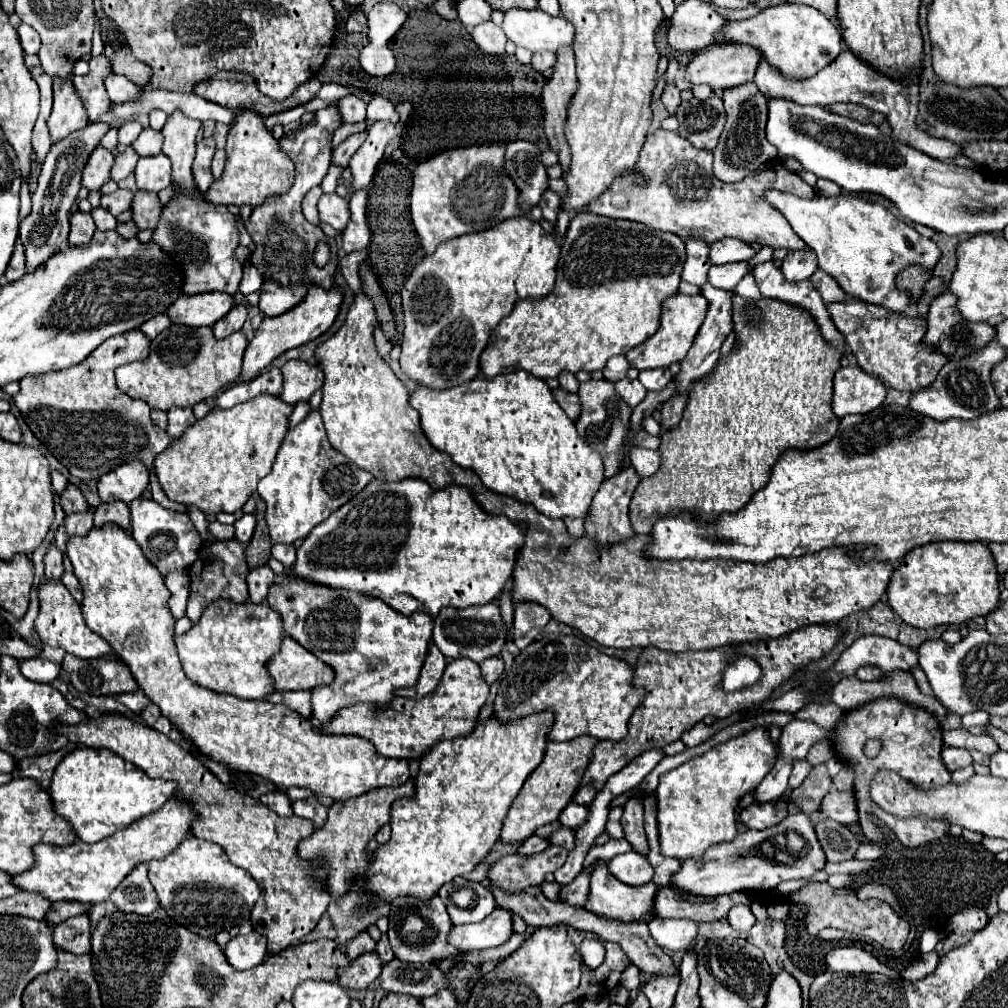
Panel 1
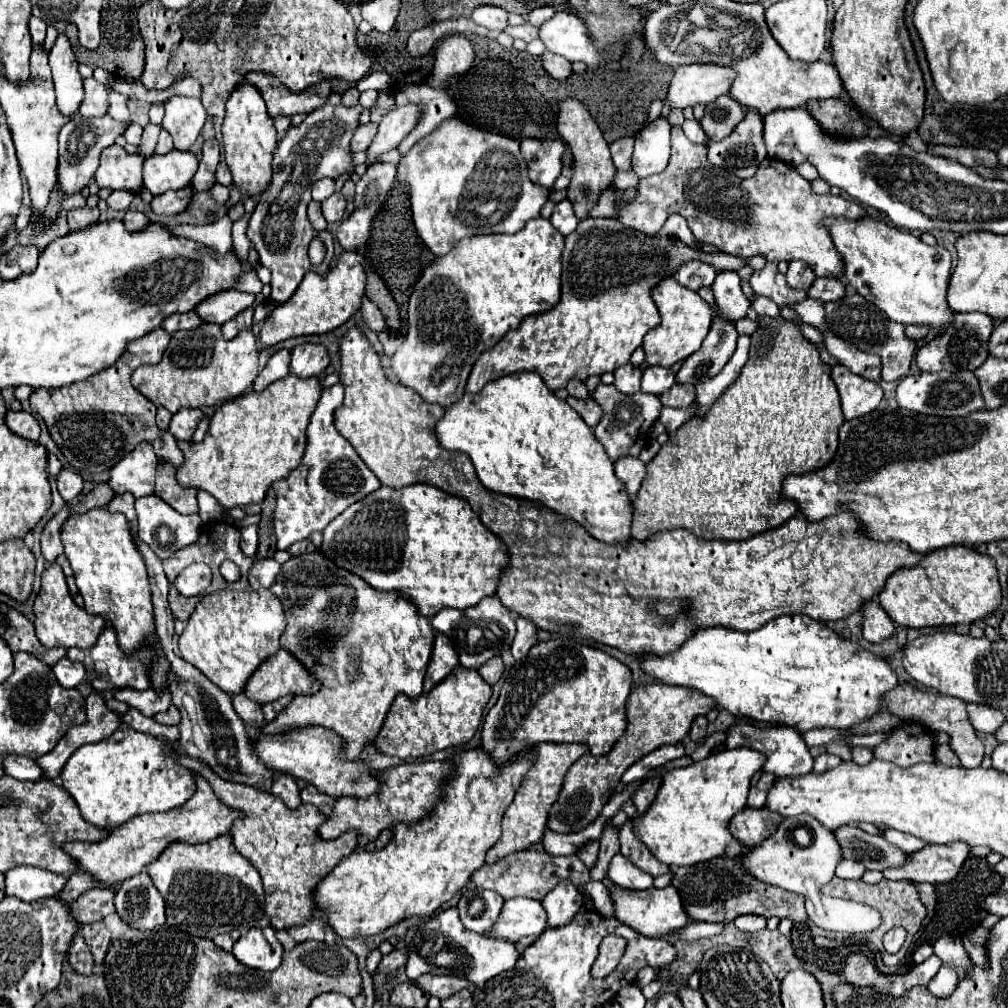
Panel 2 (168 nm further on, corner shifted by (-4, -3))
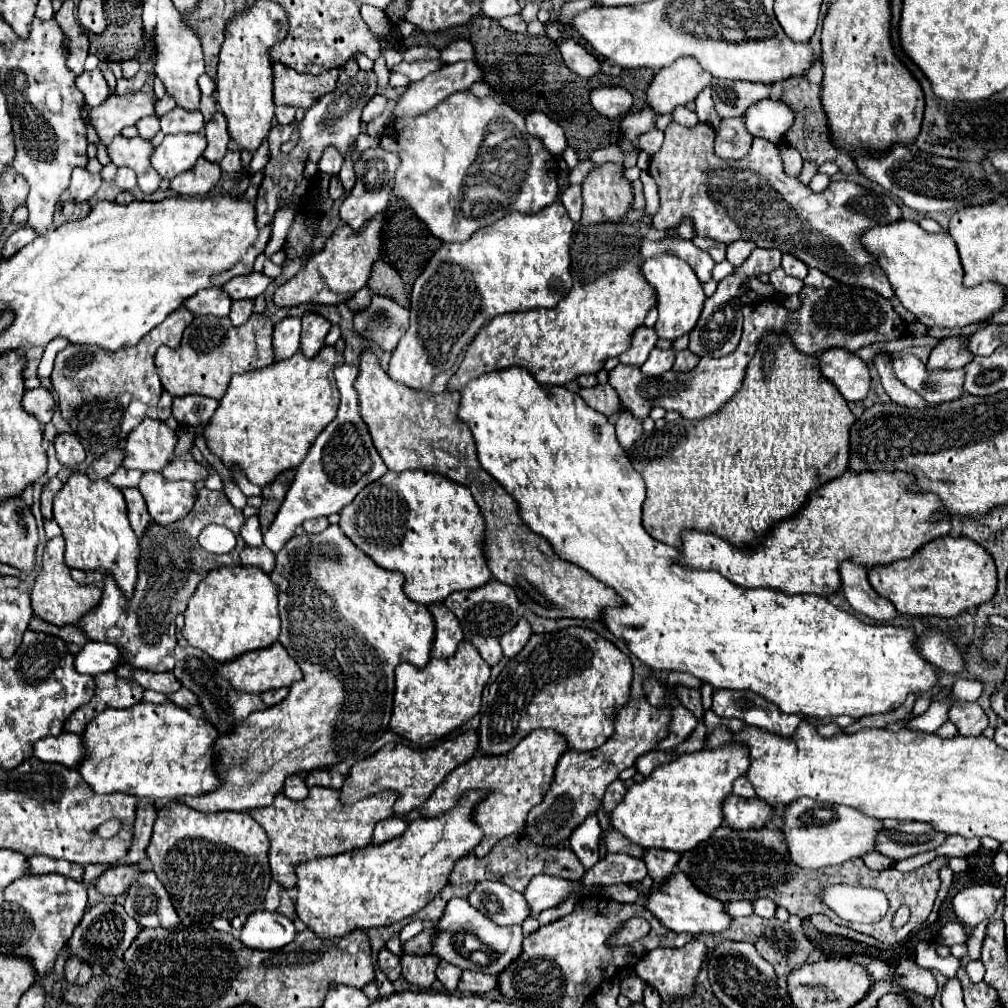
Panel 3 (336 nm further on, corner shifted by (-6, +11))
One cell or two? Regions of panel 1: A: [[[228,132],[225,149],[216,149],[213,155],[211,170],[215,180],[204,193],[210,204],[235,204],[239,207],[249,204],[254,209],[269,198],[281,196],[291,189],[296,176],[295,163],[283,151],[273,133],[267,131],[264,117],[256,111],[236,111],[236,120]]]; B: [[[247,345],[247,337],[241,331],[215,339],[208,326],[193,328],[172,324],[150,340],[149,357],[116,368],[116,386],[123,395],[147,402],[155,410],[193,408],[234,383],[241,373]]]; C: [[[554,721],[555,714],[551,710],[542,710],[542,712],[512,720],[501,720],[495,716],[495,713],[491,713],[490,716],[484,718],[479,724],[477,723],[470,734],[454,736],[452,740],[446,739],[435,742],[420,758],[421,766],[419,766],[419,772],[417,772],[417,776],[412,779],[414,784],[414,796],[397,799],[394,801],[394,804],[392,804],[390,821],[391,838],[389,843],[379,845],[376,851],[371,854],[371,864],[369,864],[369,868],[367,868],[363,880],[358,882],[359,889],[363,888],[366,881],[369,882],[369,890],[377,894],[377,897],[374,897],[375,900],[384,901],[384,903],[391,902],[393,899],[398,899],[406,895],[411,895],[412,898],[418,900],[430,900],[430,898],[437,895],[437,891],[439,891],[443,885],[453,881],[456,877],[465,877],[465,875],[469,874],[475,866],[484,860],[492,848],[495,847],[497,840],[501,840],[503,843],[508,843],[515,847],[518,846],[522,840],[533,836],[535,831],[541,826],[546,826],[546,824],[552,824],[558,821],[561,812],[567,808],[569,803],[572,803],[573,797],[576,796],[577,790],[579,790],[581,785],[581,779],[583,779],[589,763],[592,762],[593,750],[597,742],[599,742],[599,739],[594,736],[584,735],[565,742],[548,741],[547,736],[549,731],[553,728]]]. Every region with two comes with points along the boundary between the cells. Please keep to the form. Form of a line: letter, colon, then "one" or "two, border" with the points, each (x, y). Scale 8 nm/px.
A: two, border (225, 149), (225, 163), (221, 174), (215, 179)
B: one
C: two, border (548, 741), (542, 760), (524, 780), (502, 820), (502, 828), (499, 834), (500, 839)

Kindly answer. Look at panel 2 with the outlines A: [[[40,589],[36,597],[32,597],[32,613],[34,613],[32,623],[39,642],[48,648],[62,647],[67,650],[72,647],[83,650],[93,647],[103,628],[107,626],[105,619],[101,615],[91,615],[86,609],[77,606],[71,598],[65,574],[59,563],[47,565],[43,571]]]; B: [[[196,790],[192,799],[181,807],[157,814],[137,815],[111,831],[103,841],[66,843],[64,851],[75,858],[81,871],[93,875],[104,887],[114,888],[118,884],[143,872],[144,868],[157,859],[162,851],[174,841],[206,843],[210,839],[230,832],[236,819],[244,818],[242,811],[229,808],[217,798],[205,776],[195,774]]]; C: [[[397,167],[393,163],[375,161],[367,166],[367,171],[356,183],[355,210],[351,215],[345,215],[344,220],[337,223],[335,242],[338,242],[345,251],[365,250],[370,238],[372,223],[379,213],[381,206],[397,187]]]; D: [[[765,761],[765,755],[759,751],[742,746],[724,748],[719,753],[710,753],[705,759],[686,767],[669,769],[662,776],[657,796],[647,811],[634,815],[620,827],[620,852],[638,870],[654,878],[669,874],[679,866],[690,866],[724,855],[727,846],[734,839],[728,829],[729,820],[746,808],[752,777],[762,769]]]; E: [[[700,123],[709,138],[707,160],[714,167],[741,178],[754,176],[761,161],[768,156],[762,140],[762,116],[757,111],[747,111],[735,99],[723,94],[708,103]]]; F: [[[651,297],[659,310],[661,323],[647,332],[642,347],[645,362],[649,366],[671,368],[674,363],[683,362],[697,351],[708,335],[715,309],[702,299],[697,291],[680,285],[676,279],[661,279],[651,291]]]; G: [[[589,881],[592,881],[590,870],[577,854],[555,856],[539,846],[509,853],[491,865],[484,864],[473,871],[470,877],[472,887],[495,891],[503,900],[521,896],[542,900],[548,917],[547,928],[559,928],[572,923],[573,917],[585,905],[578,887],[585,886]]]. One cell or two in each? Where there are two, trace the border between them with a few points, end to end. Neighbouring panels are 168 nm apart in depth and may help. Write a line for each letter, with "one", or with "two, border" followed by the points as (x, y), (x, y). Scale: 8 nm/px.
A: one
B: one
C: one
D: two, border (630, 820), (632, 832), (648, 851), (673, 868)
E: two, border (747, 111), (728, 135), (718, 141), (709, 141)
F: one
G: two, border (577, 888), (568, 881), (562, 881), (542, 900)

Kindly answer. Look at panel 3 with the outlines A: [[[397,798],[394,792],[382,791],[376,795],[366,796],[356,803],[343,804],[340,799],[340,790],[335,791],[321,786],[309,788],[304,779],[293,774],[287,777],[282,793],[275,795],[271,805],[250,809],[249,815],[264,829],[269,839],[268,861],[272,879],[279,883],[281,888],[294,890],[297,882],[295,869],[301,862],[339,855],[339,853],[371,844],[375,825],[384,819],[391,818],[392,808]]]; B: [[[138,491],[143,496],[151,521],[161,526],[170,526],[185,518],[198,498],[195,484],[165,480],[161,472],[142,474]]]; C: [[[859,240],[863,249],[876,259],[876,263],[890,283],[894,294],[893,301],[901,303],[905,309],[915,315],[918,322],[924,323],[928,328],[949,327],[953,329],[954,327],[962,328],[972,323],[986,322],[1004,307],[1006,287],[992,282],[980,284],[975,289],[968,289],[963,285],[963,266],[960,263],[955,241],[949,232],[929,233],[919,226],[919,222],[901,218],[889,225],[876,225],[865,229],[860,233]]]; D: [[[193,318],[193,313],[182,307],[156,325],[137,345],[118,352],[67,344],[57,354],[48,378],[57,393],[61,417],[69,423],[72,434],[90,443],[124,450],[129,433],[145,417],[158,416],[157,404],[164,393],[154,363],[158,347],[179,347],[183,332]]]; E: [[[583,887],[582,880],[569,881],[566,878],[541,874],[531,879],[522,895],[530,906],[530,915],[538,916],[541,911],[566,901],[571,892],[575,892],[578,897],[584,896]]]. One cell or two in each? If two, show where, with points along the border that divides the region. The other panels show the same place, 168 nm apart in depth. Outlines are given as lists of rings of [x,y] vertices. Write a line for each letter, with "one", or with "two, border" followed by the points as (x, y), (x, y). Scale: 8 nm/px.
A: two, border (309, 788), (306, 796), (301, 800), (292, 800), (282, 792)
B: one
C: one
D: one
E: one

